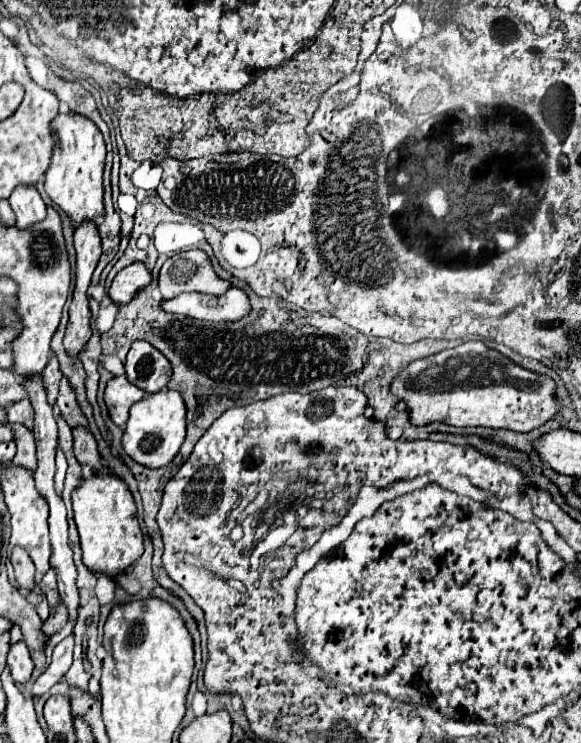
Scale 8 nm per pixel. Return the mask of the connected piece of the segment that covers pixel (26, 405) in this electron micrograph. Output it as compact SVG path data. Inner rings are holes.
M24 398L24 400L14 402L12 406L8 406L6 418L8 418L10 422L20 422L20 424L32 428L32 422L34 422L34 408L32 408L30 400Z

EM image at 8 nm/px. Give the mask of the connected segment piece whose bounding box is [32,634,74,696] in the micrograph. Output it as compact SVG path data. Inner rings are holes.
M72 634L66 636L60 644L56 644L54 648L54 654L52 654L52 662L48 664L48 668L42 672L42 676L36 678L34 686L32 686L32 694L38 696L38 694L46 694L66 672L68 668L72 666L72 646L74 646L74 638Z

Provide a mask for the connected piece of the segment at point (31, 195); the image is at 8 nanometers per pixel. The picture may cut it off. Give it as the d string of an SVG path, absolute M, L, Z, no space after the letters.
M18 186L10 194L8 202L16 214L18 228L28 228L30 224L44 220L46 216L46 204L36 186Z

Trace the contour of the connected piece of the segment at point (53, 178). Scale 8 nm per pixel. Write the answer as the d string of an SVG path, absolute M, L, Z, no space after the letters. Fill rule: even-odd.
M60 112L52 120L50 130L54 132L54 152L44 182L48 196L60 210L64 210L72 218L74 226L84 220L96 220L96 224L100 224L104 216L102 174L106 156L102 132L90 118L76 112Z

